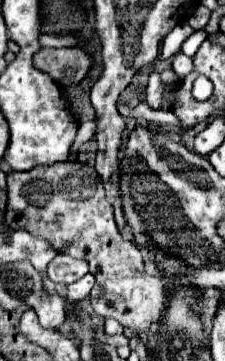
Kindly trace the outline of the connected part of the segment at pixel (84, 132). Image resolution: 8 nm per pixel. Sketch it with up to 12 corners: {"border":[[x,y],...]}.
{"border":[[82,121],[72,149],[78,151],[94,137],[96,123]]}

